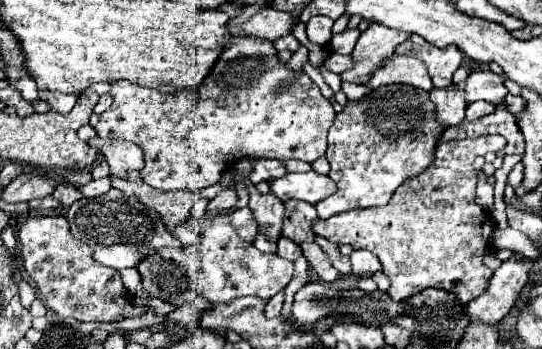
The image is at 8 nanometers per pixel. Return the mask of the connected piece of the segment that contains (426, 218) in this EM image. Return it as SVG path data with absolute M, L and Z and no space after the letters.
M499 135L437 144L435 160L419 176L407 178L389 204L335 214L329 220L315 222L313 232L335 244L349 244L355 250L363 248L373 252L391 280L387 294L393 300L409 298L425 288L439 288L467 304L485 290L493 274L493 270L483 266L483 256L495 232L493 222L475 202L477 172L473 162L477 156L498 152L505 145L506 140Z

